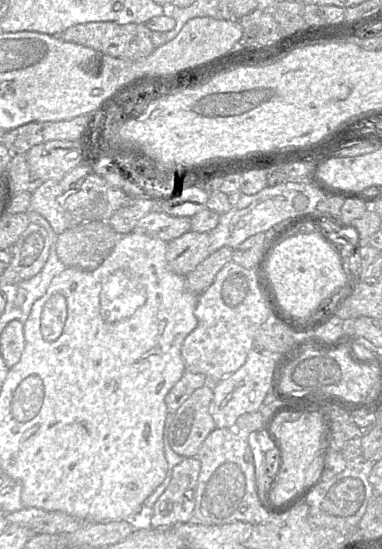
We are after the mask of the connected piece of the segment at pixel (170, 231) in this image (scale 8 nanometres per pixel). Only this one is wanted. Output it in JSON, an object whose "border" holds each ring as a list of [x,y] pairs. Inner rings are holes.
{"border":[[[154,210],[141,218],[132,232],[156,236],[168,243],[191,230],[190,218]]]}

